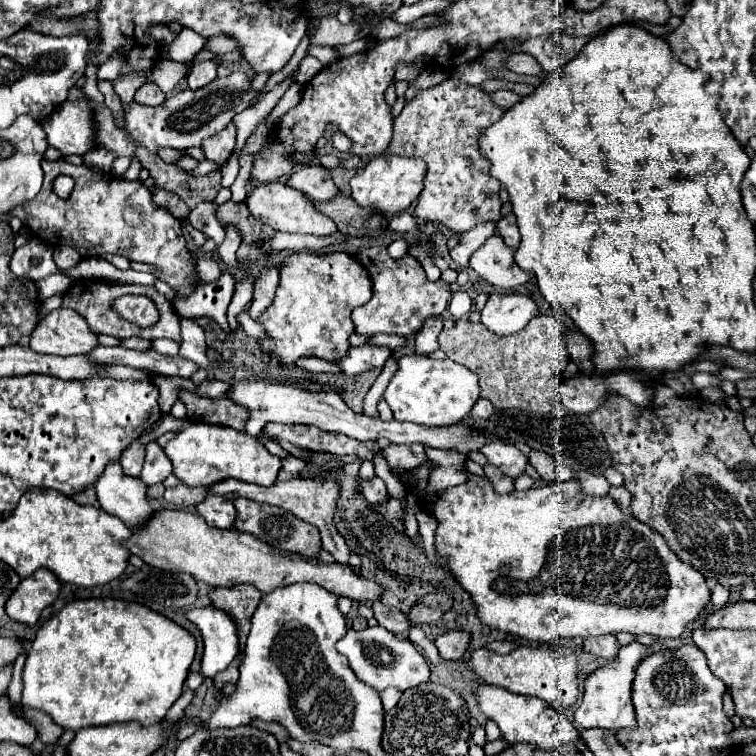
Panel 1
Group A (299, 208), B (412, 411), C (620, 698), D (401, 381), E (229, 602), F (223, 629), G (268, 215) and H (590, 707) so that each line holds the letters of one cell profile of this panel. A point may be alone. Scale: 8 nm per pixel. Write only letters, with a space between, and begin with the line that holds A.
A G
B D
C H
E
F

